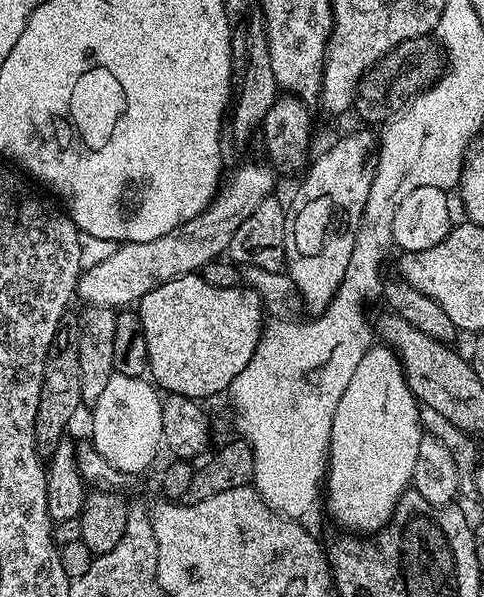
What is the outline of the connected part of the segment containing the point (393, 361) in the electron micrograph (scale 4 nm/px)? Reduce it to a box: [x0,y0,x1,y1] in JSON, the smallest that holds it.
[324,344,424,532]

